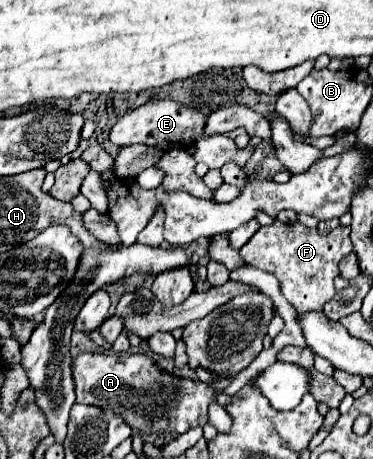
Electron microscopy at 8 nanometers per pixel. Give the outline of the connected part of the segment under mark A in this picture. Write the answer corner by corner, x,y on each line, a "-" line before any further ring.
80,353
72,363
72,375
76,385
76,403
112,409
114,413
120,413
132,429
138,429
144,435
164,433
168,429
186,433
190,427
204,425
208,421
208,405
216,397
212,385
162,373
154,361
142,353

